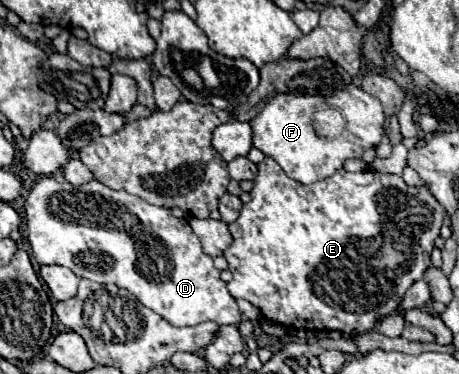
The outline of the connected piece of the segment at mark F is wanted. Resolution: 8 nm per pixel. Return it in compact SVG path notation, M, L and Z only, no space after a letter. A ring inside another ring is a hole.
M348 84L348 88L342 88L332 96L276 94L250 124L254 130L254 146L258 150L274 158L290 178L302 184L314 184L322 178L332 176L344 166L346 160L360 158L364 150L378 146L384 136L384 120L386 116L382 112L382 104L358 86ZM324 106L336 106L342 110L348 126L346 134L342 134L340 138L326 140L314 134L312 114Z

